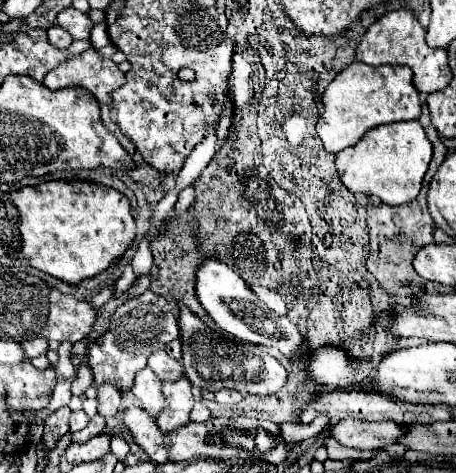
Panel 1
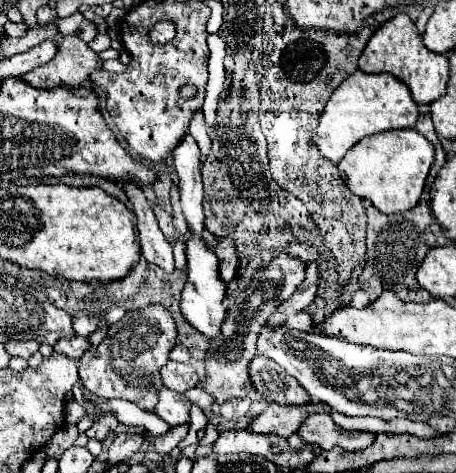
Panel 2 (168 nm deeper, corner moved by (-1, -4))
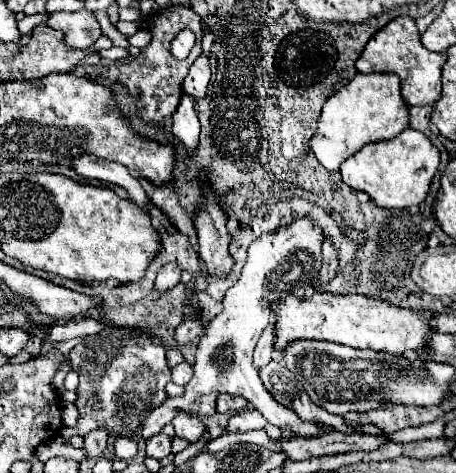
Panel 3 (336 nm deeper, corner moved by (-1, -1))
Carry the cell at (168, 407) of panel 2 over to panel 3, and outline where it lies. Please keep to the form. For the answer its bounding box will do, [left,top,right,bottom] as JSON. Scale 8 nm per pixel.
[173,412,205,444]

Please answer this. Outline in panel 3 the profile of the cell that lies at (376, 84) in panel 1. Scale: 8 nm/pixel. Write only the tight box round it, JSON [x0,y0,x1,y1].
[311,74,409,172]

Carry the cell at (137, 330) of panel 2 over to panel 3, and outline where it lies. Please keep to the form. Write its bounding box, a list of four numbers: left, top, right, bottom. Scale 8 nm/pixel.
[71,326,171,436]

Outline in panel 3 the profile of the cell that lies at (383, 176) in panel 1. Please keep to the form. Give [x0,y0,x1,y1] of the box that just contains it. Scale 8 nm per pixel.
[341,128,439,208]

